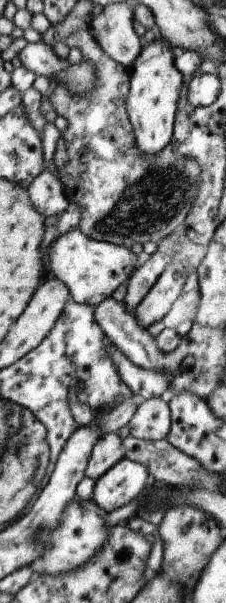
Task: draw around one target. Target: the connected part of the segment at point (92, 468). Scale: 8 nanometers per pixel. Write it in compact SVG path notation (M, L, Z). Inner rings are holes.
M116 433L101 434L93 447L85 476L93 480L111 470L119 461L126 458L122 441Z

